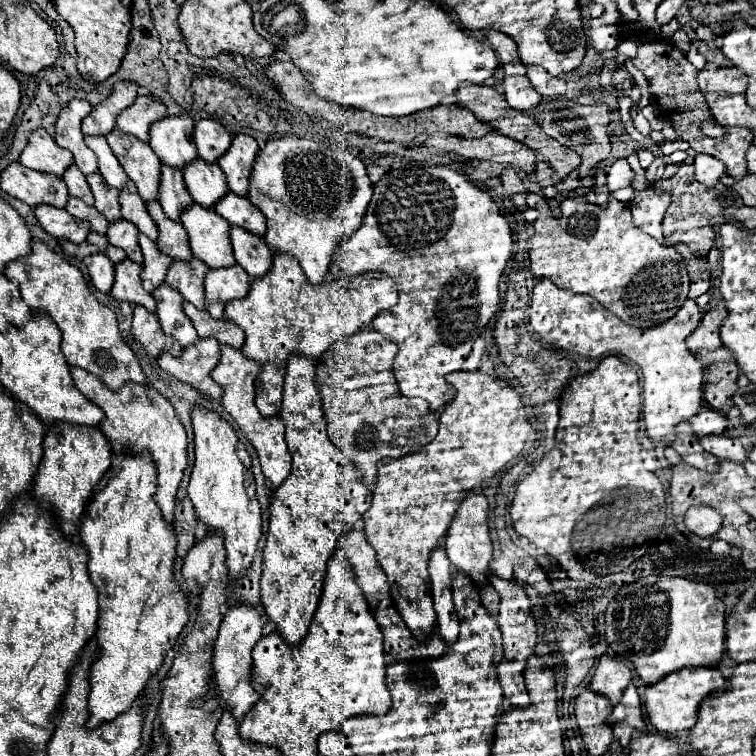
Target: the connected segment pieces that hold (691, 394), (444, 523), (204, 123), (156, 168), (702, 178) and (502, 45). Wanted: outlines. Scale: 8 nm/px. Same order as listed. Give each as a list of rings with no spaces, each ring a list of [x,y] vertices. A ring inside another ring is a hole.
[[[537,278],[533,286],[529,324],[547,342],[569,354],[583,358],[603,358],[605,354],[625,356],[643,372],[643,420],[647,436],[669,446],[675,440],[673,426],[701,410],[703,370],[701,362],[685,346],[685,338],[699,326],[701,312],[695,300],[685,300],[679,312],[653,328],[635,328],[605,310],[595,298],[557,288],[547,278]]]
[[[453,372],[445,380],[457,388],[455,398],[443,408],[439,418],[439,434],[421,452],[403,458],[383,458],[377,462],[377,482],[371,496],[371,508],[363,514],[367,542],[375,548],[377,560],[391,584],[391,598],[395,598],[395,608],[407,622],[411,630],[427,630],[435,624],[435,612],[431,602],[429,584],[429,558],[431,552],[443,542],[449,524],[461,506],[463,498],[473,492],[475,486],[495,478],[503,466],[521,456],[523,450],[531,448],[535,442],[535,430],[527,424],[525,404],[519,394],[509,388],[509,384],[497,376]]]
[[[199,120],[195,124],[195,144],[199,150],[199,156],[205,162],[217,162],[227,148],[231,146],[231,134],[225,130],[225,126],[217,120]]]
[[[113,130],[107,134],[107,142],[117,156],[119,164],[127,172],[127,176],[137,184],[139,196],[145,202],[159,200],[161,186],[161,162],[149,144],[123,134],[121,130]]]
[[[699,152],[695,156],[693,166],[695,166],[695,178],[705,186],[715,186],[715,182],[725,174],[723,162],[719,162],[719,158],[715,158],[711,154]]]
[[[491,30],[491,32],[487,34],[487,40],[489,40],[489,44],[493,46],[493,50],[497,52],[501,64],[509,64],[509,62],[515,60],[515,52],[517,52],[517,50],[515,50],[515,42],[513,42],[507,34]]]

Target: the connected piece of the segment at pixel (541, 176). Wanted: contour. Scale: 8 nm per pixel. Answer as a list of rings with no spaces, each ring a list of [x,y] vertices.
[[[537,162],[537,168],[535,168],[537,182],[543,186],[543,184],[547,184],[551,180],[551,176],[553,176],[553,170],[545,162]]]

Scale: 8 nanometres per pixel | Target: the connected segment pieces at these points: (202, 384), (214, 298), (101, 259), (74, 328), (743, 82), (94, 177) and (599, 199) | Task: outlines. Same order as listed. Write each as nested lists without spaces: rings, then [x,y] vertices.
[[[201,338],[195,346],[183,350],[179,358],[171,354],[161,354],[157,362],[173,378],[193,386],[199,394],[217,400],[221,398],[223,390],[211,380],[209,374],[217,366],[219,358],[219,342],[215,338]]]
[[[239,264],[231,268],[209,270],[205,276],[205,310],[215,320],[221,320],[225,304],[245,298],[249,294],[249,286],[249,276]]]
[[[93,254],[91,258],[83,260],[87,266],[87,272],[91,276],[93,286],[101,292],[101,294],[109,294],[113,282],[115,282],[115,266],[113,262],[103,256],[103,254]]]
[[[33,242],[33,252],[25,258],[11,262],[5,276],[19,280],[19,290],[31,312],[43,312],[53,318],[63,334],[61,350],[71,366],[79,366],[97,376],[107,388],[119,390],[127,382],[147,384],[137,356],[119,334],[117,316],[111,308],[103,306],[91,292],[81,270],[55,254],[43,242]]]
[[[707,64],[699,76],[699,86],[703,92],[729,92],[729,94],[743,94],[747,88],[747,78],[743,72],[733,68],[723,68],[715,64]]]
[[[91,174],[87,176],[87,182],[93,190],[95,196],[95,208],[109,220],[109,222],[119,222],[123,220],[121,216],[121,206],[119,206],[119,190],[105,184],[101,174]]]
[[[599,168],[593,178],[595,178],[595,186],[591,186],[591,190],[589,190],[589,194],[585,198],[587,198],[587,202],[605,206],[609,192],[607,192],[607,186],[605,186],[605,174],[603,174],[603,170]]]

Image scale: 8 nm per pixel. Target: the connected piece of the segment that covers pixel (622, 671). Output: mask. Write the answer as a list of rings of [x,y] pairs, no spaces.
[[[601,656],[589,688],[595,690],[597,694],[607,696],[613,704],[617,704],[629,682],[631,682],[631,670],[625,666],[621,658]]]

